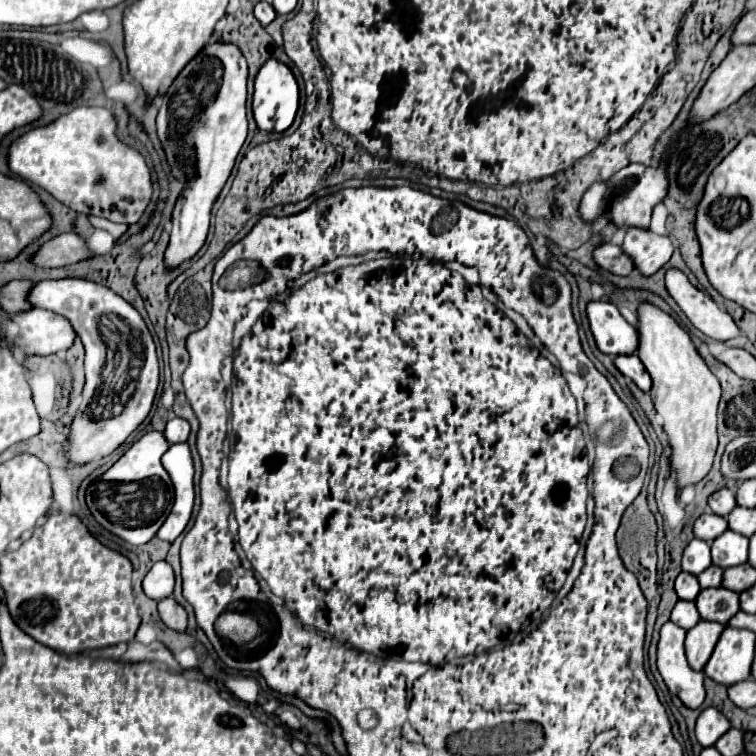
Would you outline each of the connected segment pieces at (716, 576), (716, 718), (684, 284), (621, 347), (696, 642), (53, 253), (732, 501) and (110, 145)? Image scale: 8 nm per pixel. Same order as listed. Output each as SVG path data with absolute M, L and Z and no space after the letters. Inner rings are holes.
M710 566L710 568L706 568L702 574L698 574L698 582L700 582L700 586L702 588L712 588L712 586L720 586L722 584L722 568L718 568L718 566Z
M706 708L702 710L702 714L698 716L696 722L696 738L698 742L706 748L706 746L714 746L714 742L730 730L730 722L728 718L716 710L716 708Z
M678 268L666 270L666 288L678 302L678 306L684 310L684 314L690 318L690 322L702 334L714 340L730 340L742 334L732 316L720 310L718 304L708 294L698 290L682 270Z
M590 302L588 320L598 348L610 356L630 356L638 348L638 336L612 302Z
M700 620L686 634L686 658L694 670L702 670L708 662L720 634L724 632L722 624Z
M60 234L44 242L32 256L32 264L40 268L58 268L80 262L82 258L92 256L78 234Z
M722 488L722 490L718 490L718 492L714 492L710 496L708 506L712 508L714 514L726 518L734 510L734 506L736 506L736 496L728 488Z
M78 106L72 112L62 114L54 122L46 126L36 126L16 138L8 148L8 166L10 170L26 182L34 182L36 186L50 192L56 200L70 206L82 214L94 214L108 218L112 222L134 224L140 220L150 196L152 196L152 180L150 170L136 150L128 148L116 138L116 122L110 110L106 108L90 108Z

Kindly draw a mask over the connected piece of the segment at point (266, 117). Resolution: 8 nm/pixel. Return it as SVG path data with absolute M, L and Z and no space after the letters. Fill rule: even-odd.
M268 60L258 72L254 88L256 90L254 90L252 110L254 110L254 120L258 128L264 132L272 132L272 130L284 132L286 128L290 128L298 110L298 84L296 84L294 74L278 60Z

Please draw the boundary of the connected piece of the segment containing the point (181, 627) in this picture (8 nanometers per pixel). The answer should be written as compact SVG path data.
M168 596L168 598L158 602L158 614L160 614L162 622L168 628L172 628L176 632L184 632L186 630L186 620L188 620L186 610L172 596Z

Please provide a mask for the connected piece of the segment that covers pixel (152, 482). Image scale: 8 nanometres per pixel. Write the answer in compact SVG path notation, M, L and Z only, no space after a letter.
M148 432L136 440L126 454L98 476L86 490L86 504L94 520L116 534L118 538L130 542L132 546L142 546L156 536L156 530L168 516L174 502L174 488L168 472L160 464L162 454L168 450L168 442L162 432Z

